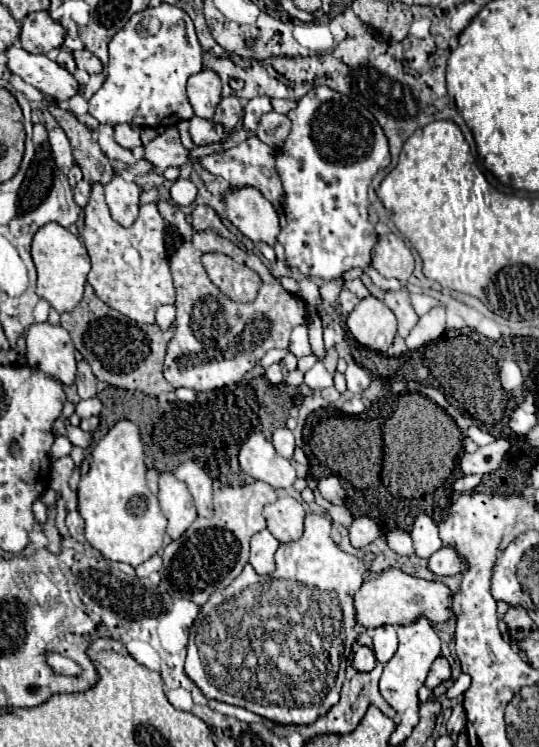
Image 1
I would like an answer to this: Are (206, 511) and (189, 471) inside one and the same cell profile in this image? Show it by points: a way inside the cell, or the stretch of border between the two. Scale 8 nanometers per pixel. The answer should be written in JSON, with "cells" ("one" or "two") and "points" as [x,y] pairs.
{"cells":"one","points":[[205,487]]}

